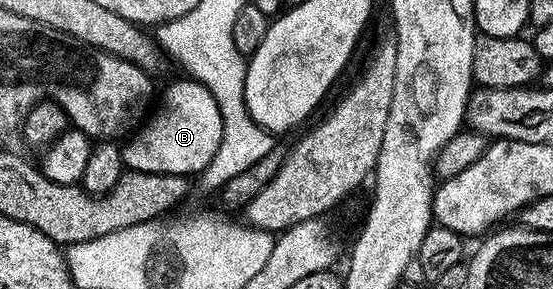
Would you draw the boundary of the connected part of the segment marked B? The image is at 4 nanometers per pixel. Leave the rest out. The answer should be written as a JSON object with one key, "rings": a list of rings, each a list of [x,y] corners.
{"rings":[[[187,77],[180,83],[169,84],[163,91],[163,104],[153,115],[154,111],[130,136],[131,144],[122,148],[124,164],[132,171],[162,175],[191,177],[194,171],[195,174],[204,171],[213,161],[223,136],[221,109],[208,87]]]}

